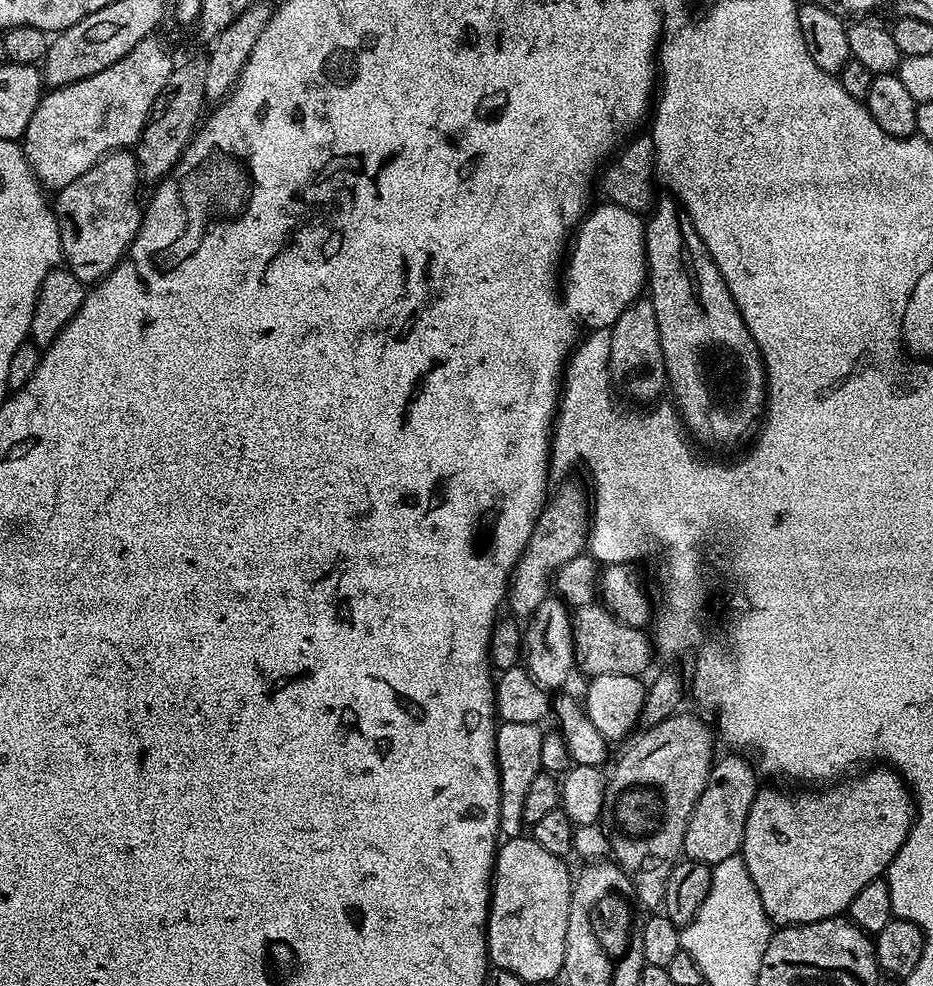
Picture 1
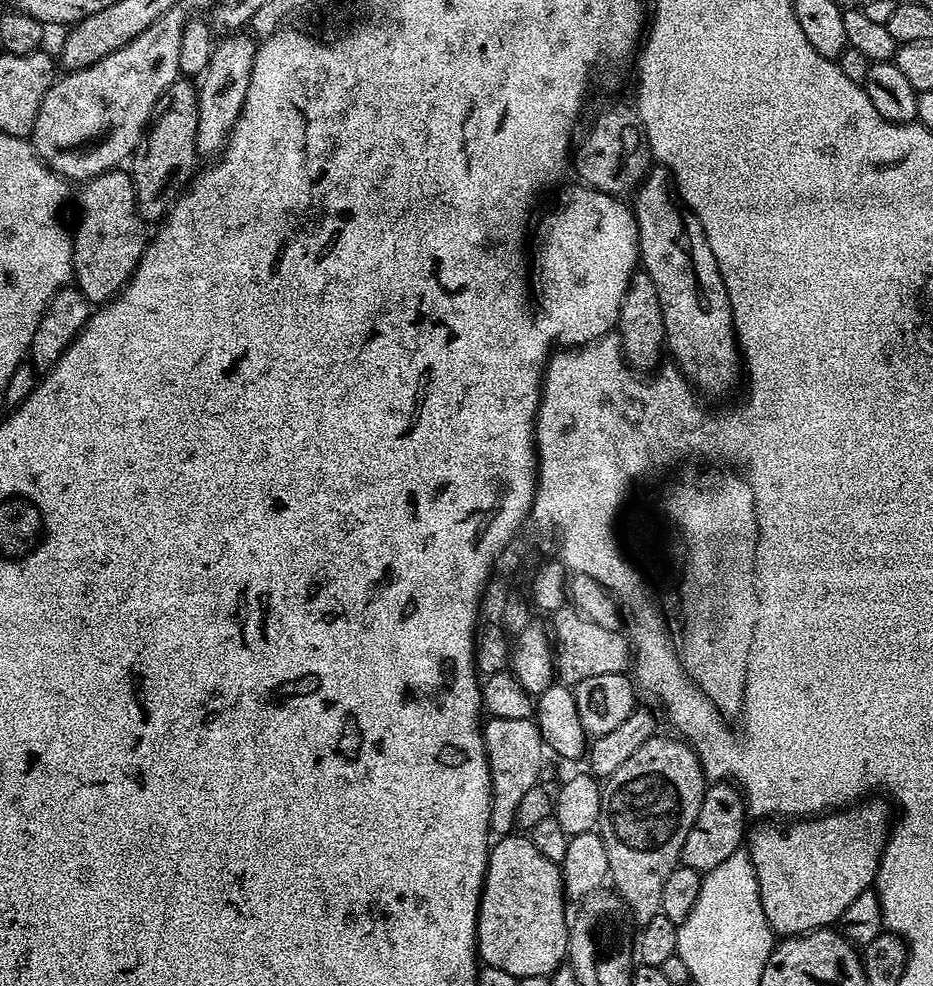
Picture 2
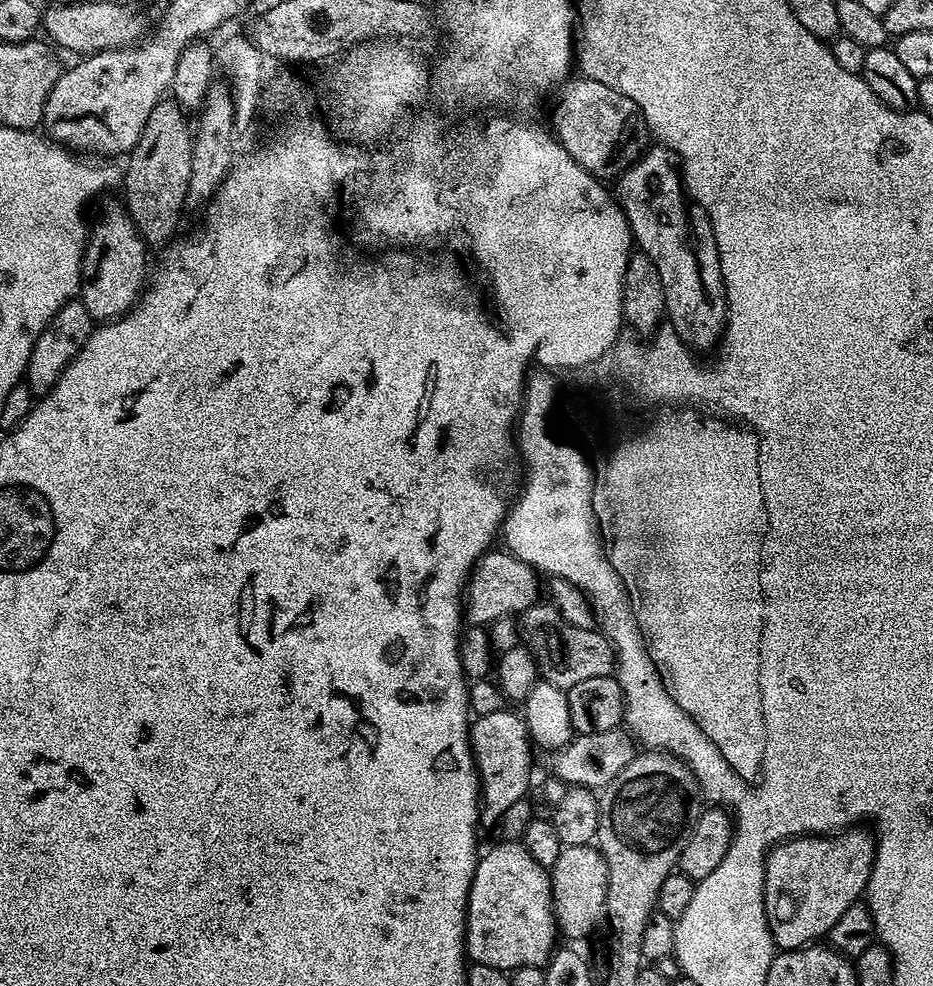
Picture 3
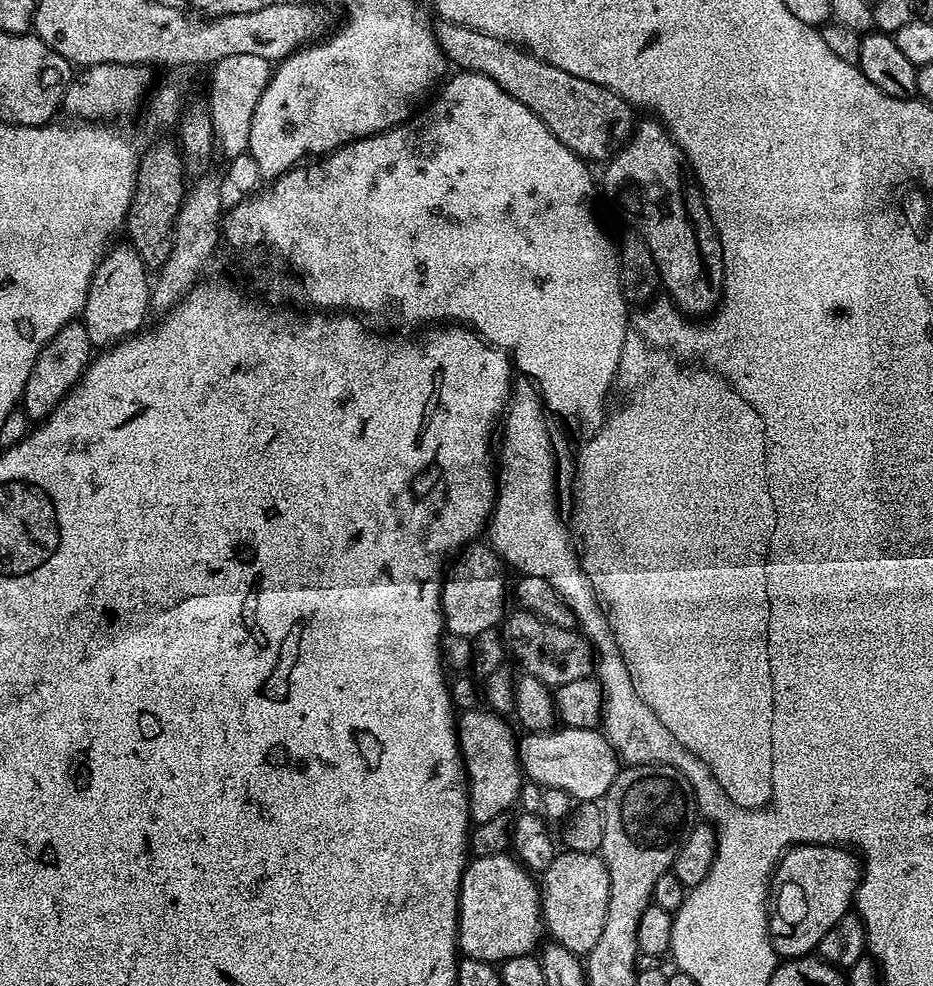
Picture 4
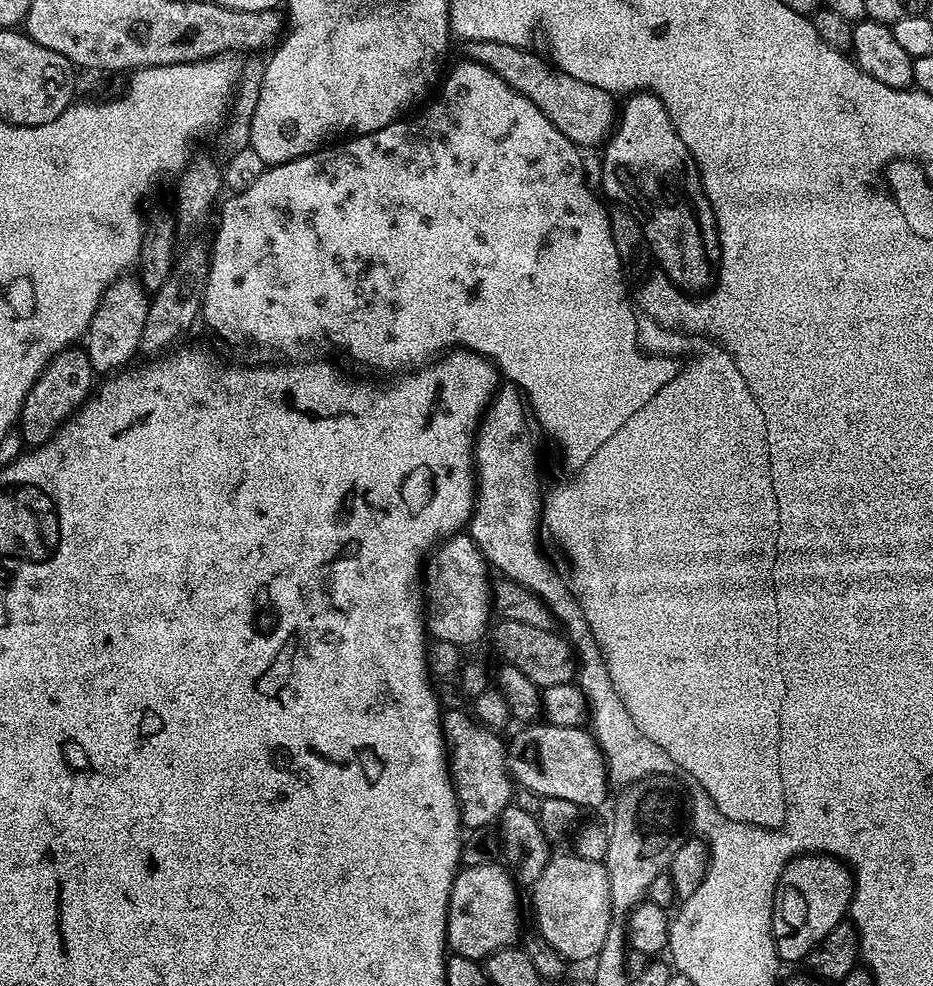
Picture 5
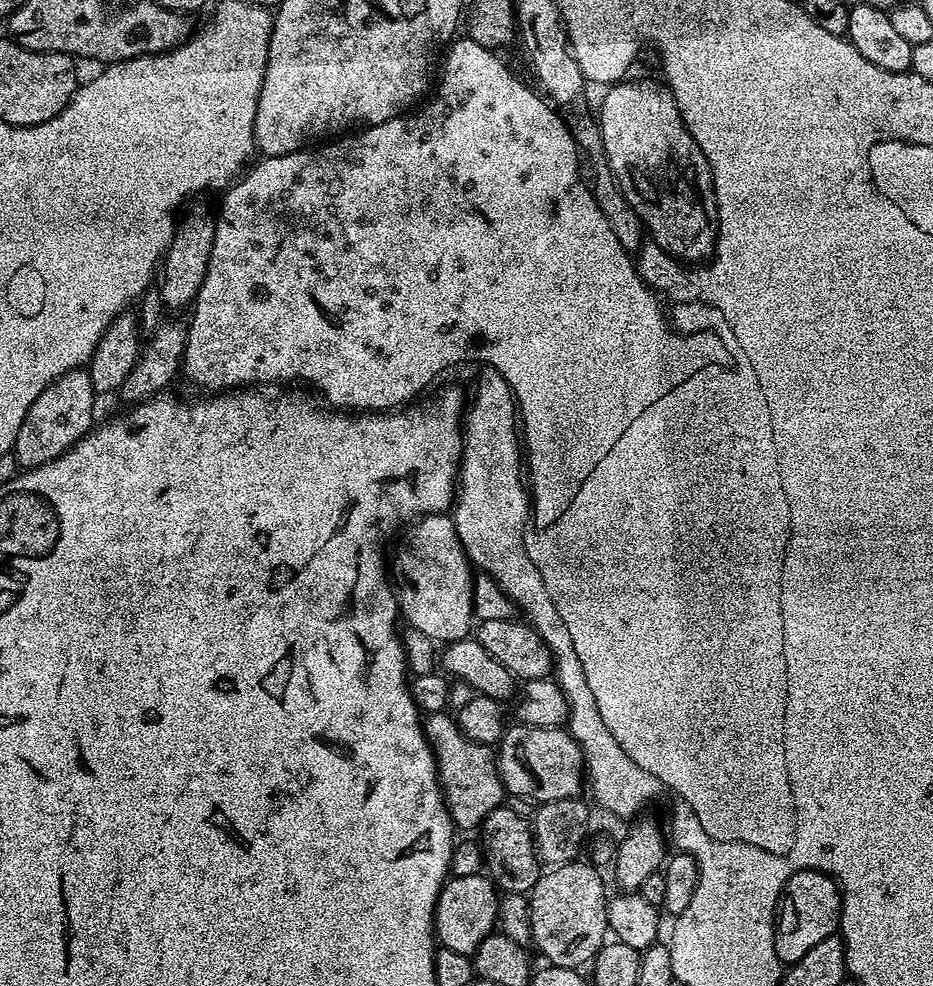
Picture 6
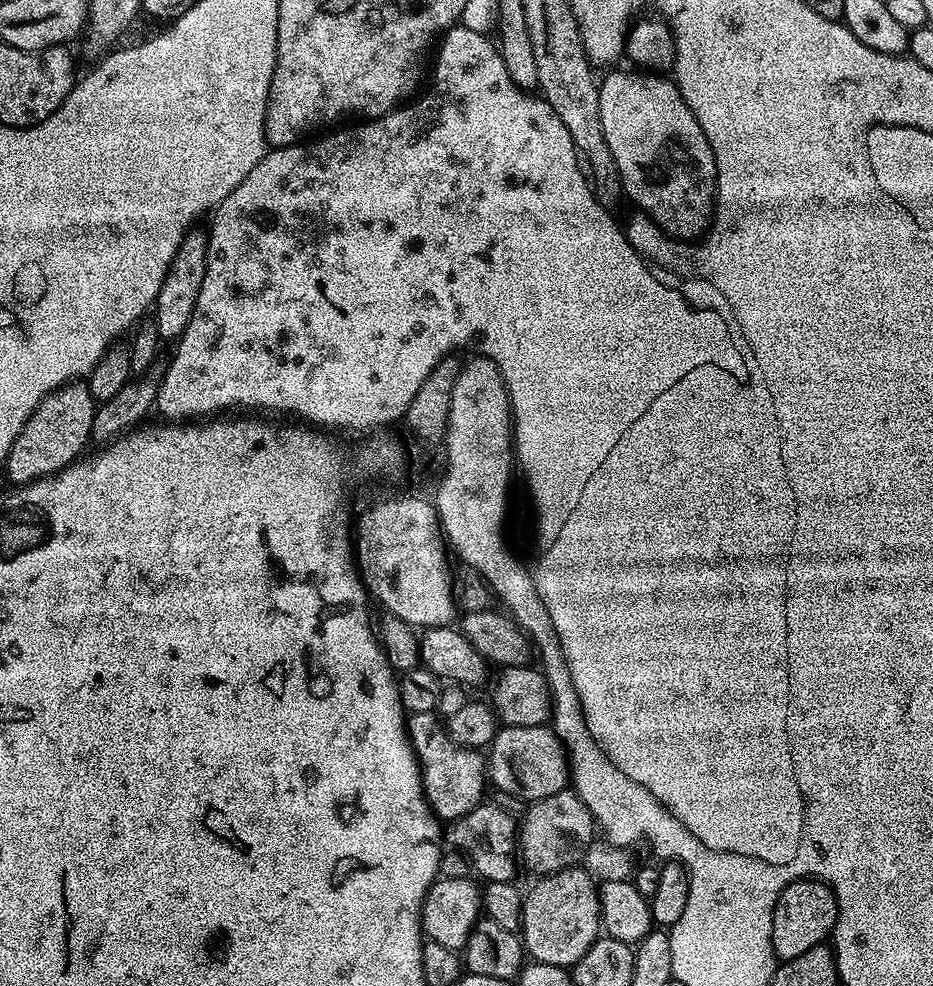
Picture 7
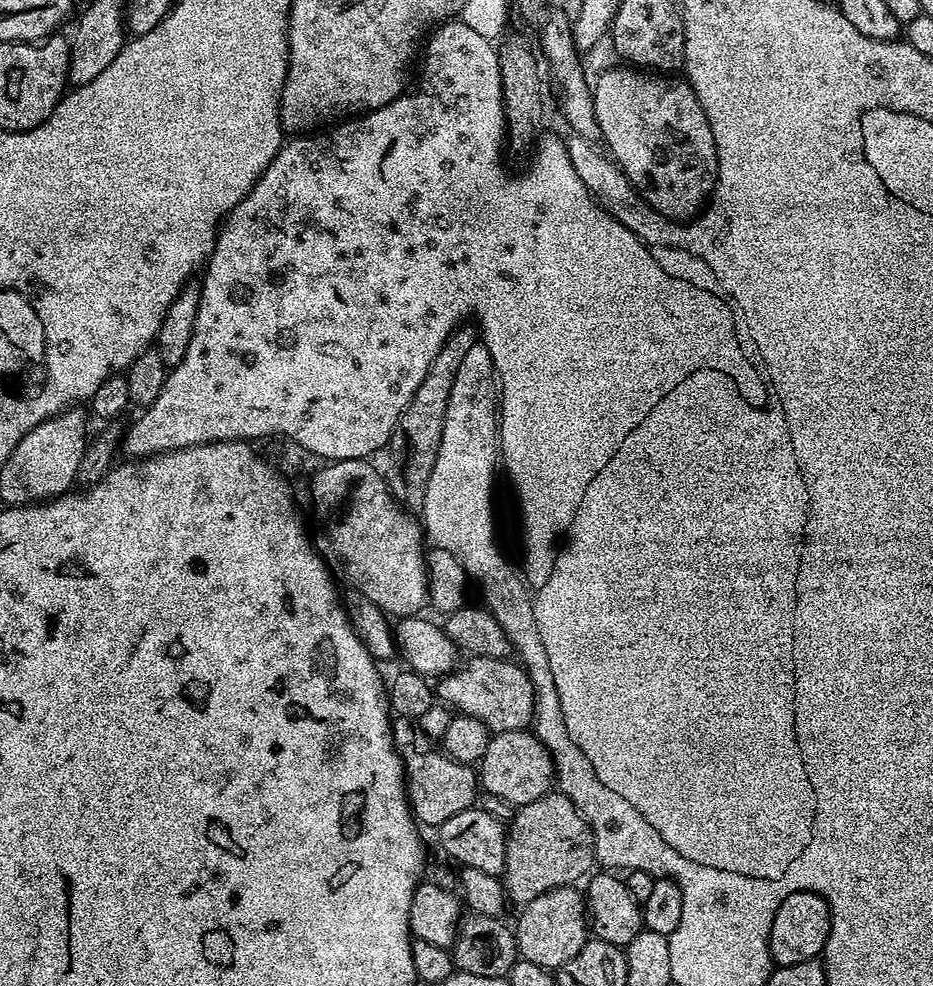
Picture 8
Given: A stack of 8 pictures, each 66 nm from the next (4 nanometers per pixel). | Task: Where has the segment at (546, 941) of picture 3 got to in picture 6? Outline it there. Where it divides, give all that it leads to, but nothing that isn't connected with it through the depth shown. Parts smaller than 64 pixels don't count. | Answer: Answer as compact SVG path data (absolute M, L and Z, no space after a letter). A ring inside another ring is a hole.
M487 875L452 876L445 883L436 903L434 936L439 947L458 950L458 954L471 956L476 947L497 927L496 905L498 889Z

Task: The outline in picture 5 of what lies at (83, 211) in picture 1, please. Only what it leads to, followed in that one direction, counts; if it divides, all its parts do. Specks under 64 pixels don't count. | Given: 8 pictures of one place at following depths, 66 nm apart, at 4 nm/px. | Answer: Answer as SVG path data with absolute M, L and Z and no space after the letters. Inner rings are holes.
M128 274L121 276L105 290L88 327L86 351L93 373L115 374L121 371L122 366L131 365L140 352L140 339L142 330L146 330L146 314L150 300L140 280L131 280L130 277Z

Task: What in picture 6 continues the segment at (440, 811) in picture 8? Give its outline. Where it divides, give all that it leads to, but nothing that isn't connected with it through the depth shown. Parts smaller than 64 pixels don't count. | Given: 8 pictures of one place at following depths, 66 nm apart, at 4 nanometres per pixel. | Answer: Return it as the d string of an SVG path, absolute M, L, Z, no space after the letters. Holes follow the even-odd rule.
M444 710L427 713L423 726L424 735L428 737L428 745L432 747L432 753L436 756L436 774L440 777L440 791L444 793L444 805L448 807L453 825L457 829L479 829L486 814L501 807L506 800L493 745L468 738L458 726L455 715Z

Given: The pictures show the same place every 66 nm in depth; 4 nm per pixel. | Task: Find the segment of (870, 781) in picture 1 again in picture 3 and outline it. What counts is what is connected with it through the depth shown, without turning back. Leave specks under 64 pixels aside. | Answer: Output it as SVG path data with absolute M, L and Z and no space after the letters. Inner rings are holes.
M860 830L805 834L775 845L768 853L768 859L764 861L764 918L777 949L803 948L827 937L840 915L865 895L876 861L876 845L871 831L856 831Z

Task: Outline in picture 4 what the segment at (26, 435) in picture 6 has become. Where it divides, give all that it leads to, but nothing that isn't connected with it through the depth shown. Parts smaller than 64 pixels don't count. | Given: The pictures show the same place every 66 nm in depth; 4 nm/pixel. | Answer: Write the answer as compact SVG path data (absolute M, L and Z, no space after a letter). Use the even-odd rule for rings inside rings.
M73 322L62 326L58 334L38 354L38 358L32 364L30 378L26 378L26 386L22 397L22 407L28 415L29 421L39 422L45 420L62 398L80 380L80 375L88 369L92 363L94 346L90 342L90 334L86 334L86 326L83 322Z

